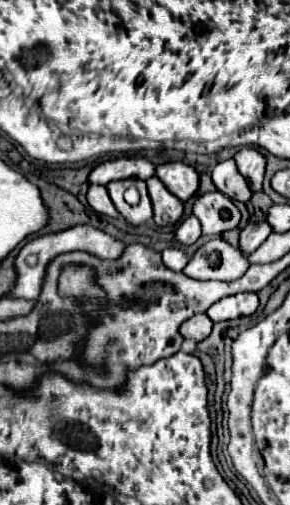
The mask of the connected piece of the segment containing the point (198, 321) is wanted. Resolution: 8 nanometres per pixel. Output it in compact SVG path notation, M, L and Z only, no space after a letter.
M201 313L201 315L193 315L191 319L187 319L187 321L181 325L179 333L183 335L183 339L203 341L205 337L209 337L211 327L213 327L213 323L209 321L209 317L207 317L205 313Z

